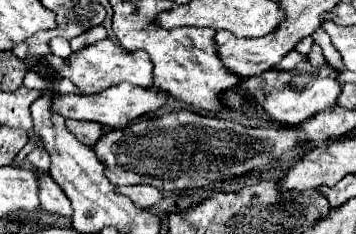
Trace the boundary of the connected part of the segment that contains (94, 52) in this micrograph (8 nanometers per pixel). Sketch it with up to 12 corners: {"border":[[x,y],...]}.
{"border":[[107,38],[43,64],[83,94],[149,88],[153,64]]}

